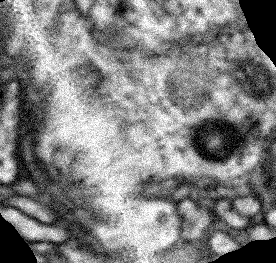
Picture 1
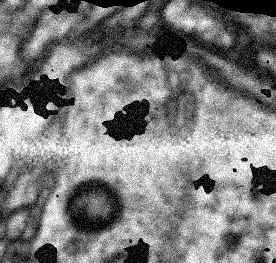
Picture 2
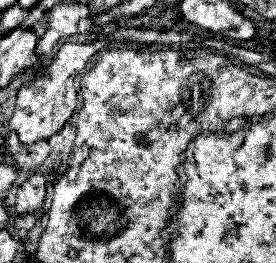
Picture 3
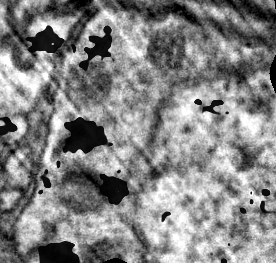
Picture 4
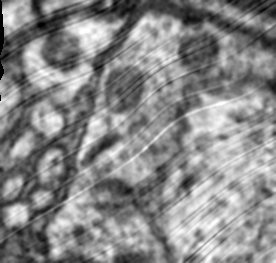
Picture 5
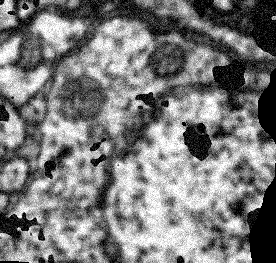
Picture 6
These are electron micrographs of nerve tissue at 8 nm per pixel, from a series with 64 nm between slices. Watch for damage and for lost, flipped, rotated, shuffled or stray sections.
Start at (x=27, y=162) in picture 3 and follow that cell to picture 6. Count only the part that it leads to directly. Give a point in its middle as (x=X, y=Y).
(x=8, y=126)

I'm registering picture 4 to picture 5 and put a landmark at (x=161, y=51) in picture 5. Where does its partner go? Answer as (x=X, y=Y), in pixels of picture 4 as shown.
(x=128, y=46)

